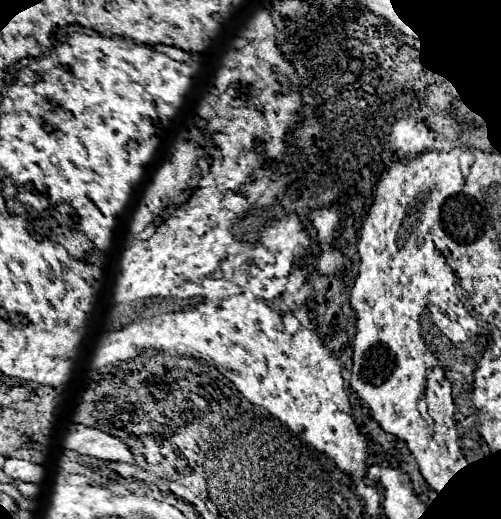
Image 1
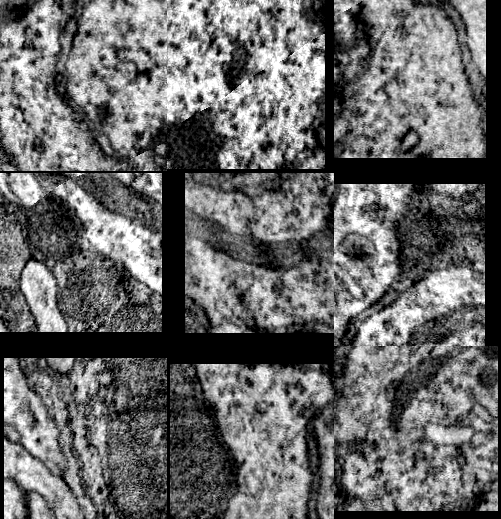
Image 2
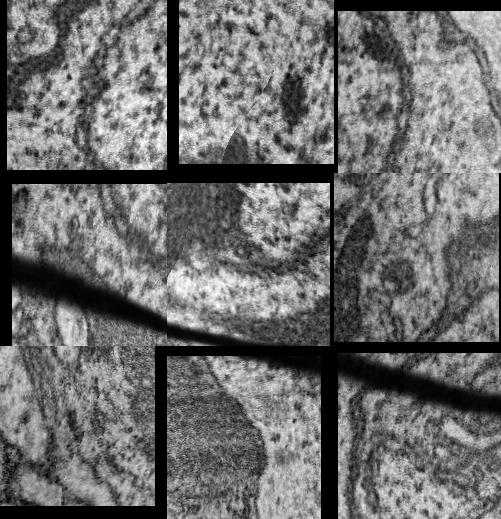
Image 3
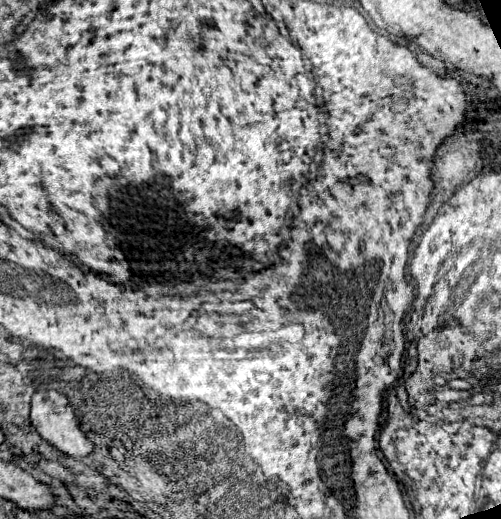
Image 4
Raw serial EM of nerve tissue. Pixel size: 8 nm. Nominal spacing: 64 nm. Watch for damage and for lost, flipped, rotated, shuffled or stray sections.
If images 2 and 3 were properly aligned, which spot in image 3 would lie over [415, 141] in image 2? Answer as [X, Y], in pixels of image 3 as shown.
[442, 176]

